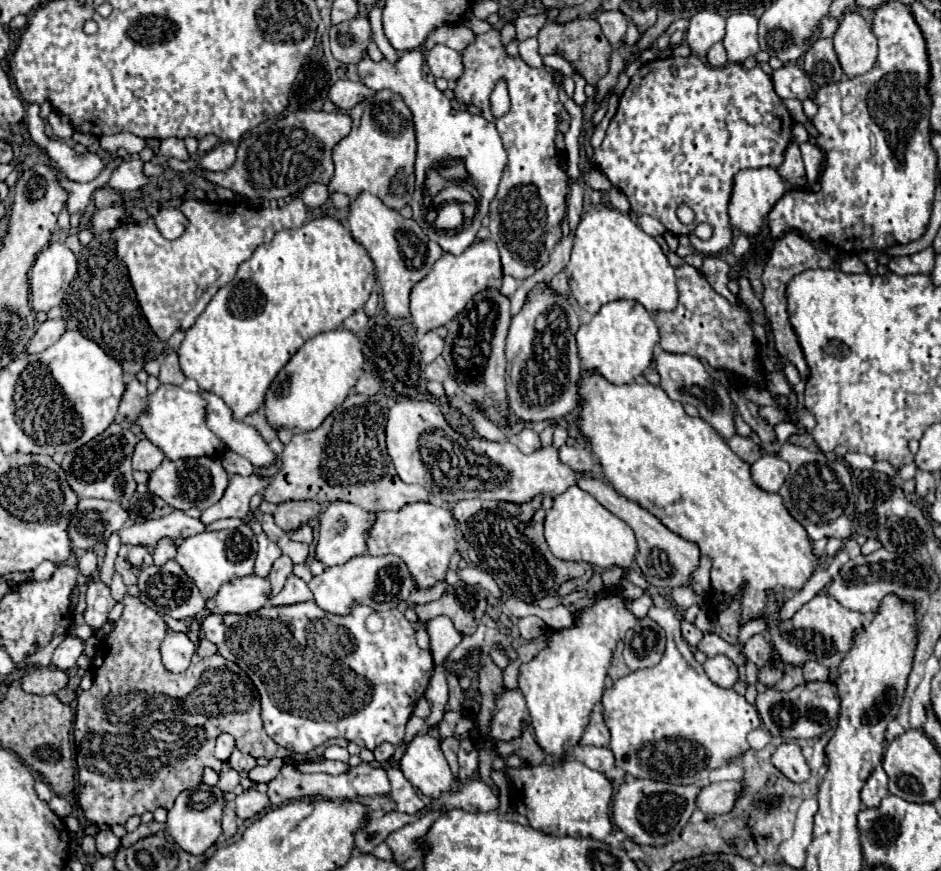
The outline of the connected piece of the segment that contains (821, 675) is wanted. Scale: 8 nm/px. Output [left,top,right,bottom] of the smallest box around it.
[804,662,826,682]

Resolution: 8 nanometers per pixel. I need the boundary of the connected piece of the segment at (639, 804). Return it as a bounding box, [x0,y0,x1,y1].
[612,778,698,846]

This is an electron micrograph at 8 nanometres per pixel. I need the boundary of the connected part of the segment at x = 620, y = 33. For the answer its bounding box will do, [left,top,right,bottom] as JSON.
[598,12,628,48]

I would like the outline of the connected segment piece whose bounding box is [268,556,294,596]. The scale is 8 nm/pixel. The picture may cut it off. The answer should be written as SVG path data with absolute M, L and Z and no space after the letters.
M280 556L280 558L274 562L274 566L272 566L270 574L268 574L268 580L270 580L270 584L272 584L270 596L276 596L276 594L282 590L286 578L292 574L292 566L294 566L294 564L292 564L292 560L290 560L288 556Z

